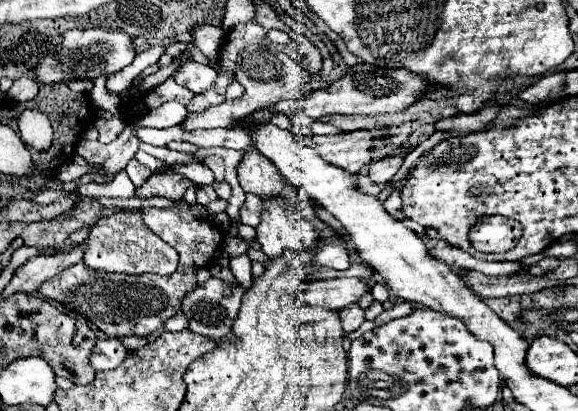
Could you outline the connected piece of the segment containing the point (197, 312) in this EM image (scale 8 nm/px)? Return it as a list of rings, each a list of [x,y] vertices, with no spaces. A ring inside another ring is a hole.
[[[211,277],[207,283],[197,285],[191,293],[185,295],[185,299],[181,301],[181,311],[185,311],[185,319],[189,323],[189,329],[193,333],[199,333],[211,341],[237,341],[237,335],[233,333],[233,321],[237,319],[237,311],[241,307],[241,297],[243,297],[245,289],[239,283],[227,283],[223,279],[215,279]],[[225,289],[231,289],[231,295],[225,295]]]

